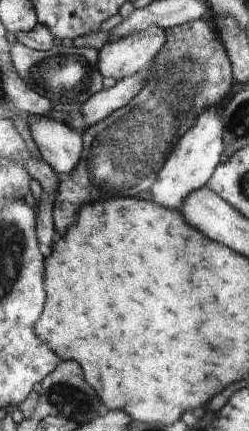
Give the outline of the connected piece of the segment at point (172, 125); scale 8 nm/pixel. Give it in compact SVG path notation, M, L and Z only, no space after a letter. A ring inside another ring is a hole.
M206 18L183 23L168 29L168 45L159 51L160 57L154 61L155 73L144 84L143 91L123 108L112 112L102 121L85 129L83 135L83 157L76 169L60 179L53 203L53 218L56 228L54 239L60 239L70 225L76 221L78 209L84 203L110 197L134 197L142 191L148 191L158 179L159 171L170 159L175 145L195 125L196 119L208 108L218 107L224 95L232 87L230 61L214 29L206 23ZM176 59L176 63L168 63Z

